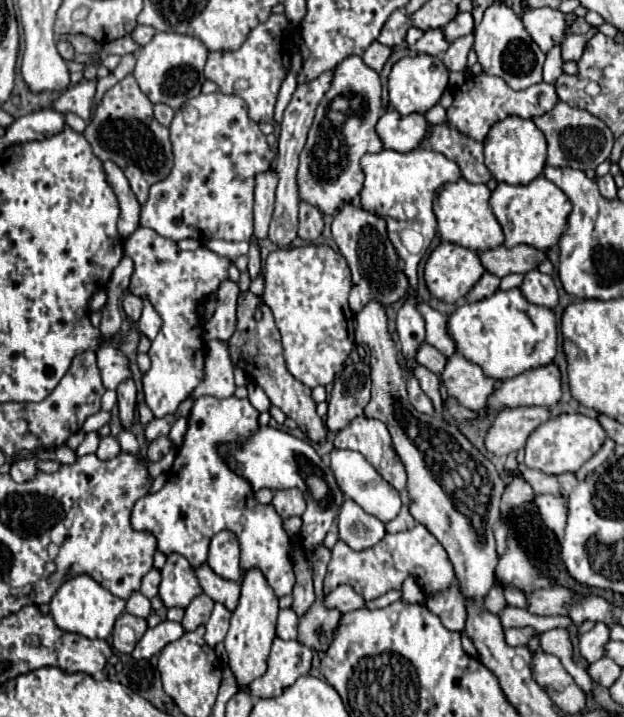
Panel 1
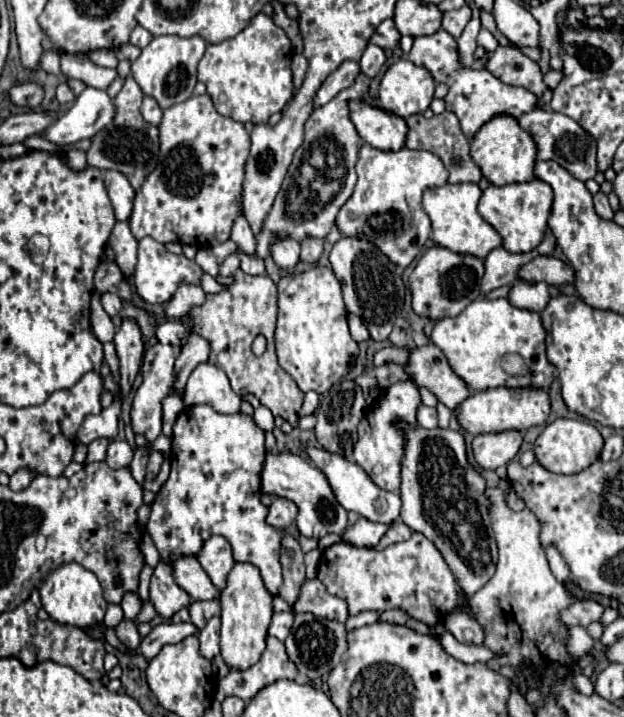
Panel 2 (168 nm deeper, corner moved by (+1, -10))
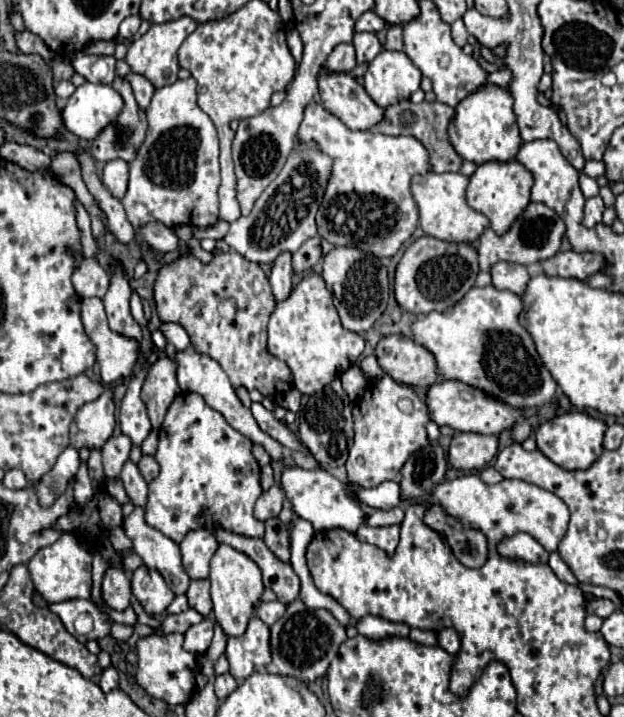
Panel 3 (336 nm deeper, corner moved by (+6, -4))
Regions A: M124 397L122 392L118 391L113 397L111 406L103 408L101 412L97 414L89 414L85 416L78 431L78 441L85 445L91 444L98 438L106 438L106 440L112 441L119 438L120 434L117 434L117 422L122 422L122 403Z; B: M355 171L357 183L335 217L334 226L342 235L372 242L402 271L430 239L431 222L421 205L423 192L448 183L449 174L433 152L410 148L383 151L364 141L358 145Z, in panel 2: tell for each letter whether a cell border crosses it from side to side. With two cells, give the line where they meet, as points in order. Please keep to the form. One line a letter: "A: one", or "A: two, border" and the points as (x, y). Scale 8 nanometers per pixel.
A: one
B: one

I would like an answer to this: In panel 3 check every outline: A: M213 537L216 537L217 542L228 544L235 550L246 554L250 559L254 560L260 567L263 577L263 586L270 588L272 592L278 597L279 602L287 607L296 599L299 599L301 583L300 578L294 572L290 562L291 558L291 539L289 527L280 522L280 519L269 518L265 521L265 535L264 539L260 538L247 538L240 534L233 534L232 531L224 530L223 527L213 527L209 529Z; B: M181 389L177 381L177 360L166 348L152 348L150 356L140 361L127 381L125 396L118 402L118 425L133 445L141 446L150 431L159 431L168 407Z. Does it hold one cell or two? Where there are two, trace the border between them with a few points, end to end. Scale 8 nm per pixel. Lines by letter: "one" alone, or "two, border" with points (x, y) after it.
A: two, border (263, 539), (264, 544), (279, 559), (289, 563)
B: two, border (168, 352), (163, 353), (147, 369), (140, 390), (140, 396), (147, 410), (152, 430)

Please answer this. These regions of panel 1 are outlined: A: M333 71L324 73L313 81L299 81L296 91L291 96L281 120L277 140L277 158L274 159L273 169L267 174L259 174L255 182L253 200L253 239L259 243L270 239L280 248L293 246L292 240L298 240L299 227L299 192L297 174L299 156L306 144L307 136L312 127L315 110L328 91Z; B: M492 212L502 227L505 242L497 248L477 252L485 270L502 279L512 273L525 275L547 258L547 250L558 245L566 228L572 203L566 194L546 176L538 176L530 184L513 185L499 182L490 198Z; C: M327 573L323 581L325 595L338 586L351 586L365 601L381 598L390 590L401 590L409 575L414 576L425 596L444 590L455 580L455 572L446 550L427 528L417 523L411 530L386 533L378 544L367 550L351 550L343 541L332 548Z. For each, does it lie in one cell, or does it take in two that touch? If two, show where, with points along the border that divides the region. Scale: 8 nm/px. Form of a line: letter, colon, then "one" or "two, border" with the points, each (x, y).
A: two, border (273, 169), (277, 184), (274, 192), (273, 211), (268, 224), (268, 237)
B: two, border (503, 245), (512, 247), (520, 243), (526, 243), (545, 253)
C: one

